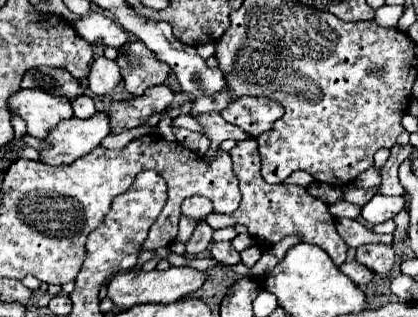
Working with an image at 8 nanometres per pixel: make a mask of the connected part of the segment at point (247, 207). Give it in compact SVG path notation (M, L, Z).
M244 139L230 151L230 157L234 161L234 175L238 175L240 189L242 189L240 207L230 215L212 211L212 215L206 219L206 223L212 229L222 229L222 227L240 223L248 229L252 239L262 247L272 247L272 245L280 243L286 235L298 235L304 243L314 243L320 249L324 249L330 255L334 265L342 265L346 261L348 245L338 235L336 219L328 211L328 205L322 199L312 197L300 185L284 185L284 183L270 185L270 183L266 183L260 175L260 165L258 165L260 161L254 159L256 155L258 155L258 143L254 139Z

